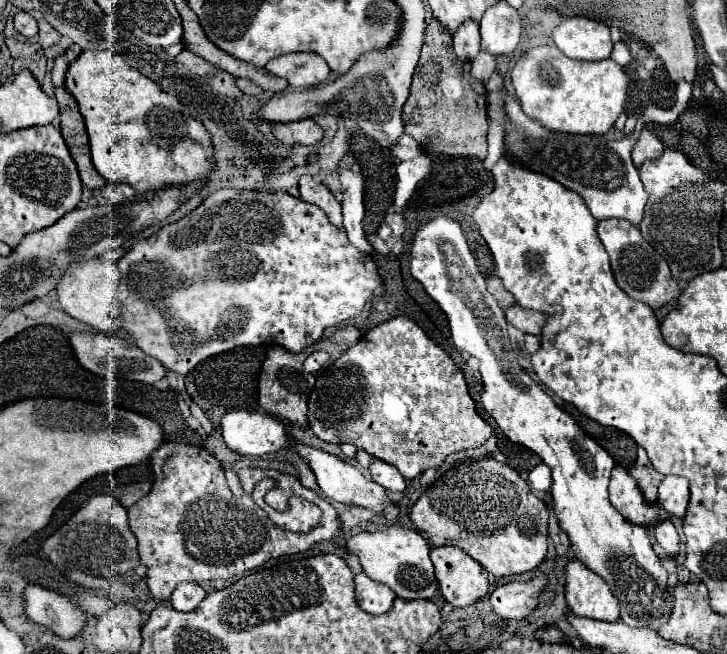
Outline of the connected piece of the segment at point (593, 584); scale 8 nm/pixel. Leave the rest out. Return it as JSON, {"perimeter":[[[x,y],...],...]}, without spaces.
{"perimeter":[[[578,559],[566,563],[566,585],[564,595],[572,615],[596,619],[596,621],[618,621],[620,609],[618,599],[602,577],[586,569]]]}

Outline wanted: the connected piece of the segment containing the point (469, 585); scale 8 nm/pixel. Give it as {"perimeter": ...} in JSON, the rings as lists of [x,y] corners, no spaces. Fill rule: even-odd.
{"perimeter":[[[432,547],[430,551],[436,579],[440,583],[442,597],[454,607],[474,605],[478,599],[490,593],[490,581],[482,565],[462,549]]]}

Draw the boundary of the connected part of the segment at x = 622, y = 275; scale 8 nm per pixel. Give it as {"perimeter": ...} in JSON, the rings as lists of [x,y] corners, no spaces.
{"perimeter":[[[606,219],[606,221],[598,223],[598,235],[610,255],[614,279],[628,297],[646,303],[650,309],[660,309],[666,303],[670,303],[672,299],[680,297],[682,289],[680,289],[678,281],[672,277],[668,263],[650,247],[650,243],[642,237],[638,227],[622,221],[622,219]]]}

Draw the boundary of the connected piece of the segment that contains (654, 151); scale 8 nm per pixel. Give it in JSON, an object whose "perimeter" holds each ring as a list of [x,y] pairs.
{"perimeter":[[[642,129],[638,141],[636,141],[634,149],[632,149],[634,165],[640,169],[644,161],[648,161],[648,159],[658,159],[662,153],[664,153],[662,141],[660,141],[654,133],[650,133],[648,129]]]}

